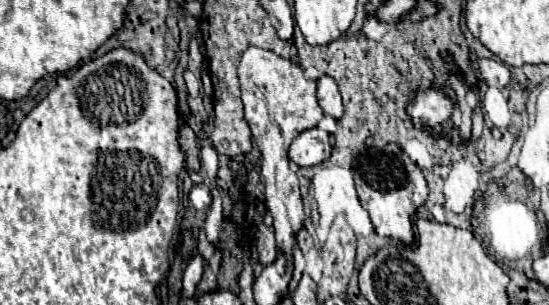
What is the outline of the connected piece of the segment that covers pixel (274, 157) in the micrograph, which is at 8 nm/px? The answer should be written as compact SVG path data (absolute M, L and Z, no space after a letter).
M250 46L240 60L238 66L240 86L242 86L242 102L244 102L244 116L252 130L252 136L262 152L262 178L266 186L266 208L274 218L276 242L282 254L288 258L294 250L294 232L304 226L304 206L298 190L298 176L290 168L288 148L292 140L308 130L314 128L322 118L324 112L318 106L316 98L316 82L304 78L302 66L294 64L292 60L284 60L270 50L262 50Z

